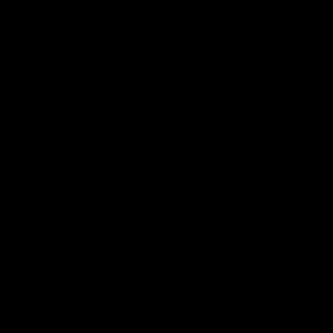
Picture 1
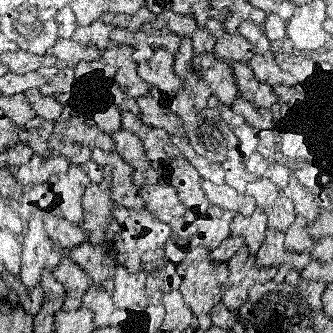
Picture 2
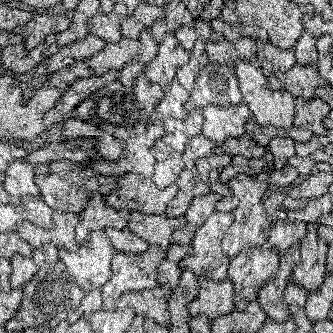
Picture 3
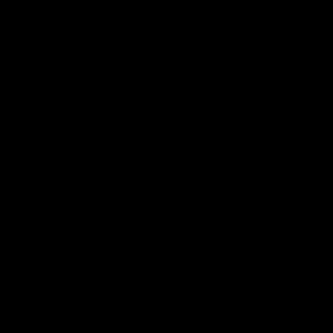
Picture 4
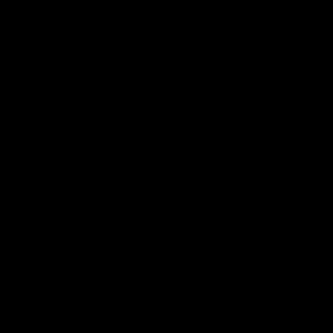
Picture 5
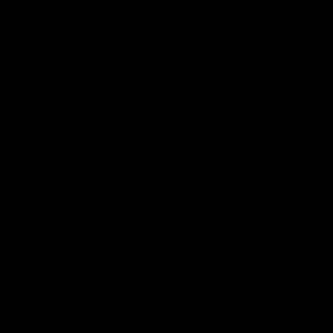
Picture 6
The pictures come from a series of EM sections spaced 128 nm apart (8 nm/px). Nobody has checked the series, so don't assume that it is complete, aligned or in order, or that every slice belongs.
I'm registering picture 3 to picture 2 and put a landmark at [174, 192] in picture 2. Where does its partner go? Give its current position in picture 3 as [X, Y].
[197, 199]

